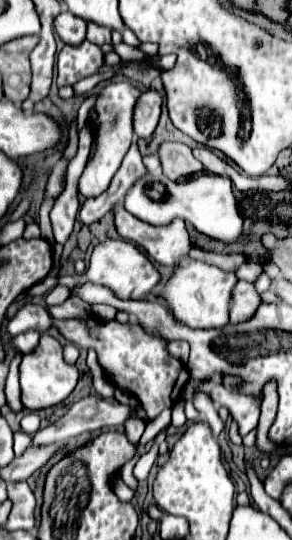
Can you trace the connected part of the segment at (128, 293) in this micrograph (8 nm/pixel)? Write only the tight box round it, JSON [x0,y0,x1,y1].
[26,239,161,301]

